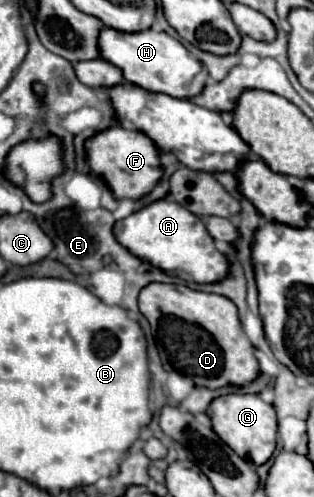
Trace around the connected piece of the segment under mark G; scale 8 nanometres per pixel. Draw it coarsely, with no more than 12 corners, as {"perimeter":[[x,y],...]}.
{"perimeter":[[257,394],[211,404],[217,436],[261,466],[277,446],[277,414]]}

